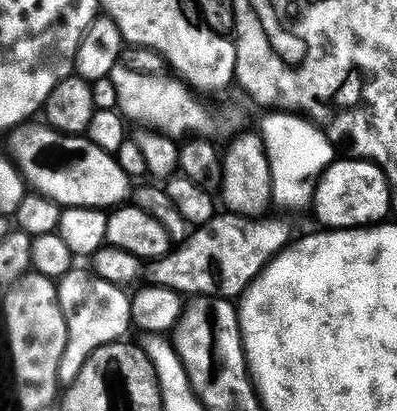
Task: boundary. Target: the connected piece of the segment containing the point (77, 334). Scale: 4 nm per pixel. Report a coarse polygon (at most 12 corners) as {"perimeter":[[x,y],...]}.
{"perimeter":[[87,268],[59,278],[60,385],[125,340],[132,297]]}

